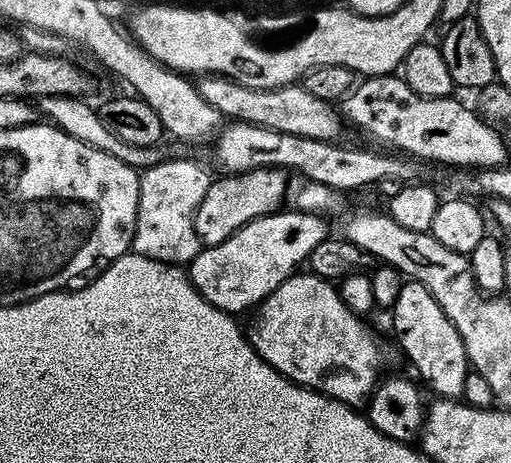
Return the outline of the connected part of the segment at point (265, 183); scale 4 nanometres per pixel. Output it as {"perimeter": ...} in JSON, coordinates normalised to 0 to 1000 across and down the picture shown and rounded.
{"perimeter":[[[503,363],[476,374],[444,376],[405,402],[403,419],[380,464],[380,492],[395,529],[434,525],[468,492],[499,471],[540,460],[556,438],[566,404],[564,380],[546,363]]]}

